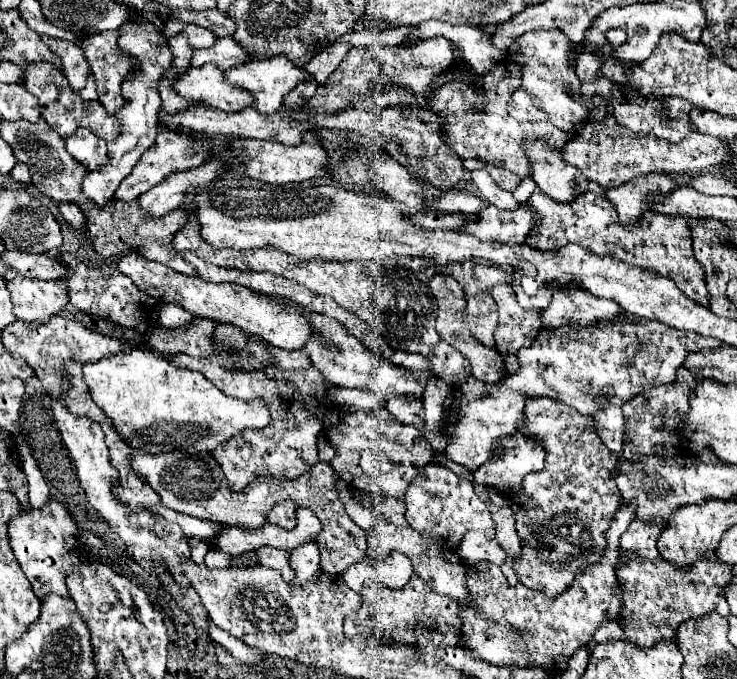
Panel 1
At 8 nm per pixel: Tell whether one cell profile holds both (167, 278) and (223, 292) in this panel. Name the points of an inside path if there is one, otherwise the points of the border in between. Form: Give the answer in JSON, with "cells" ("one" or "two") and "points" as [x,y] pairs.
{"cells":"one","points":[[181,285],[204,291]]}

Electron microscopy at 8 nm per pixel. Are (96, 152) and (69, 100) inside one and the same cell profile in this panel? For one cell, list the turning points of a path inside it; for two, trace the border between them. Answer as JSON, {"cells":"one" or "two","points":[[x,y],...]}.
{"cells":"two","points":[[63,138],[70,137],[78,128],[86,127],[91,129],[93,133],[98,134],[106,142]]}

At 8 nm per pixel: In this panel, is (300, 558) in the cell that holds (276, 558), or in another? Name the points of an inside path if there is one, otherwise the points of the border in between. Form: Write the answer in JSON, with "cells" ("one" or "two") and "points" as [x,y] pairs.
{"cells":"two","points":[[291,550],[290,564],[293,566],[293,569],[297,571],[295,582],[292,583]]}

